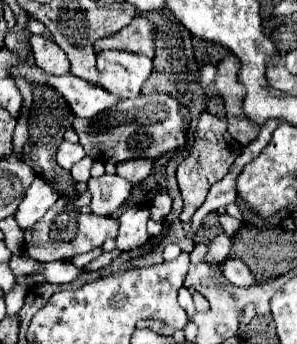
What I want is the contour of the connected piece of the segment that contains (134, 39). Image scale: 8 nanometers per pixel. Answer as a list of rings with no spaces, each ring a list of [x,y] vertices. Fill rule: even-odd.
[[[133,18],[133,22],[123,28],[121,32],[117,32],[115,36],[107,36],[95,42],[95,50],[103,52],[103,50],[127,50],[133,54],[145,54],[149,58],[153,58],[155,54],[155,46],[153,46],[153,24],[147,18]]]

